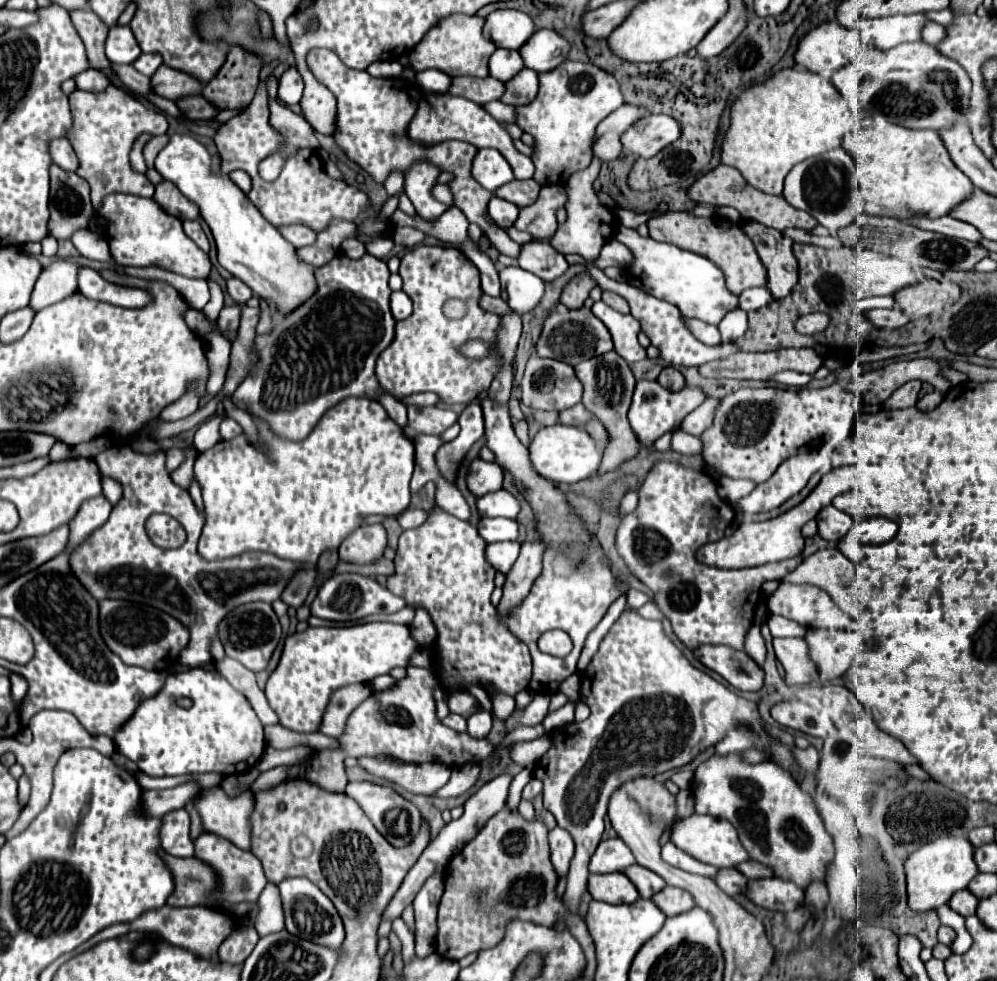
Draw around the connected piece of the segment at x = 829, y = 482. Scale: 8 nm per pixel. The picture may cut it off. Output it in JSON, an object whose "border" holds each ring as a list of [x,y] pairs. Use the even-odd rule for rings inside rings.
{"border":[[[841,466],[841,468],[831,470],[829,474],[825,474],[821,478],[817,488],[801,504],[797,504],[789,512],[785,512],[777,518],[765,520],[765,522],[743,522],[743,524],[739,524],[739,528],[731,536],[725,536],[713,544],[705,544],[703,548],[699,548],[697,560],[701,564],[715,566],[715,568],[751,568],[751,566],[761,566],[761,564],[779,562],[785,558],[799,556],[803,552],[803,536],[801,536],[803,524],[813,520],[819,514],[819,510],[823,506],[831,504],[831,500],[837,494],[851,490],[855,480],[857,480],[857,468],[855,466]]]}

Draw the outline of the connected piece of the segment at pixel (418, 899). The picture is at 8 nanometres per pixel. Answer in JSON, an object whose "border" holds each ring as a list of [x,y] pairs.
{"border":[[[435,872],[413,900],[415,908],[415,954],[425,958],[435,952],[437,906],[443,894],[443,874]]]}

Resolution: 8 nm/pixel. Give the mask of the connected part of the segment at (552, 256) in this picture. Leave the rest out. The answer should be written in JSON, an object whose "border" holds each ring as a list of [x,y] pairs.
{"border":[[[531,240],[521,246],[517,264],[523,270],[533,272],[535,276],[539,276],[545,282],[555,280],[569,268],[569,264],[561,252],[557,252],[551,244],[539,242],[539,240]]]}

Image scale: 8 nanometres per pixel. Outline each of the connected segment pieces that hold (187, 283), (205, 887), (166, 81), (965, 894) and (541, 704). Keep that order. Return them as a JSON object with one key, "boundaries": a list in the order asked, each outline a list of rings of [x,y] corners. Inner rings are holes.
{"boundaries":[[[[147,266],[147,268],[125,268],[125,272],[129,276],[137,276],[137,278],[145,278],[145,280],[163,280],[171,286],[175,286],[175,290],[183,296],[183,300],[195,308],[201,310],[207,302],[209,302],[209,286],[205,280],[197,280],[197,278],[187,278],[169,270],[161,270],[157,266]]],[[[163,852],[163,862],[173,874],[175,888],[167,898],[171,906],[197,906],[207,900],[207,894],[215,890],[215,872],[197,858],[175,858]]],[[[161,64],[155,76],[151,76],[151,90],[155,90],[155,94],[169,100],[177,100],[187,94],[199,94],[201,88],[203,86],[193,76],[173,70],[165,64]]],[[[959,890],[949,898],[947,906],[961,916],[973,916],[975,910],[977,910],[977,902],[979,900],[969,890]]],[[[535,694],[533,696],[533,702],[525,708],[525,710],[515,710],[513,716],[505,722],[505,728],[507,732],[517,728],[517,726],[523,726],[523,724],[539,724],[543,722],[543,718],[547,716],[547,708],[549,708],[549,696],[547,694]]]]}

